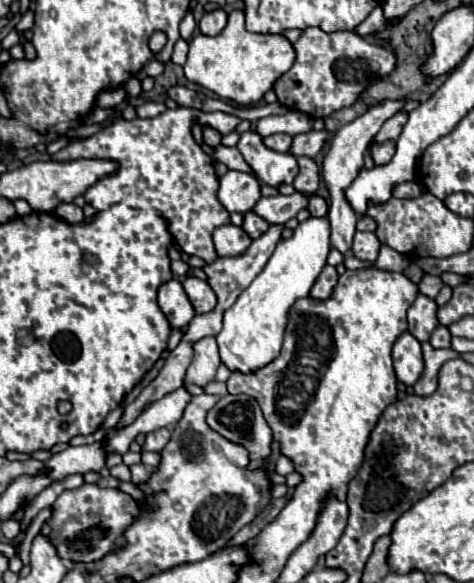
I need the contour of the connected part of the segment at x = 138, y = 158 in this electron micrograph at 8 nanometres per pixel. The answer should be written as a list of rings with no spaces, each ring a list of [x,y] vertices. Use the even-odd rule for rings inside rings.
[[[193,108],[167,110],[147,120],[119,118],[109,128],[99,130],[95,136],[65,146],[57,154],[53,154],[53,160],[71,160],[81,156],[117,160],[119,170],[111,176],[101,178],[85,192],[87,204],[91,204],[95,210],[105,210],[117,202],[127,202],[133,206],[151,206],[165,216],[175,242],[185,254],[195,254],[207,264],[211,264],[217,258],[211,238],[213,230],[221,224],[229,224],[229,212],[217,206],[219,180],[215,176],[215,162],[193,140],[191,126],[195,120],[201,126],[207,124],[227,134],[233,132],[241,122],[241,118],[233,114],[199,112]]]

